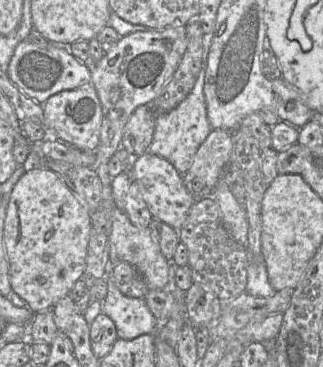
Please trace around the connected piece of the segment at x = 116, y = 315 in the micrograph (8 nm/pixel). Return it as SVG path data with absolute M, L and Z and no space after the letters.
M111 266L106 278L107 296L103 301L103 313L114 322L118 338L132 340L141 335L154 334L160 322L154 317L143 298L122 294L111 277Z

